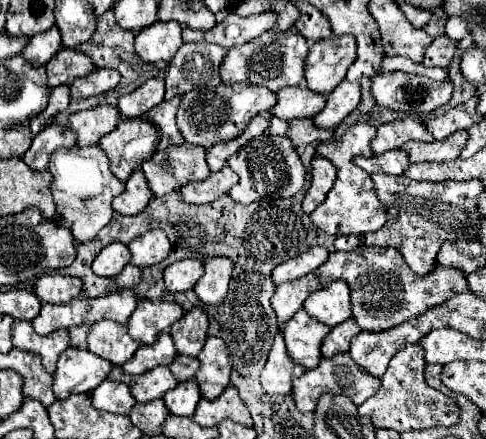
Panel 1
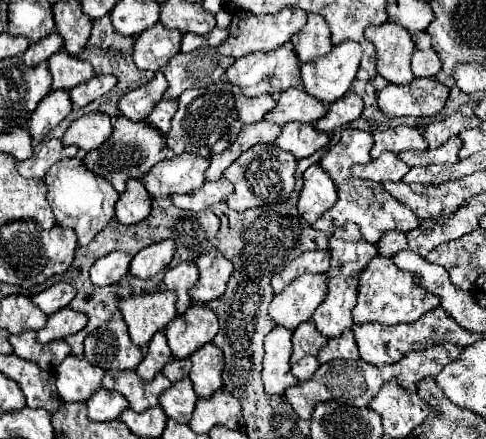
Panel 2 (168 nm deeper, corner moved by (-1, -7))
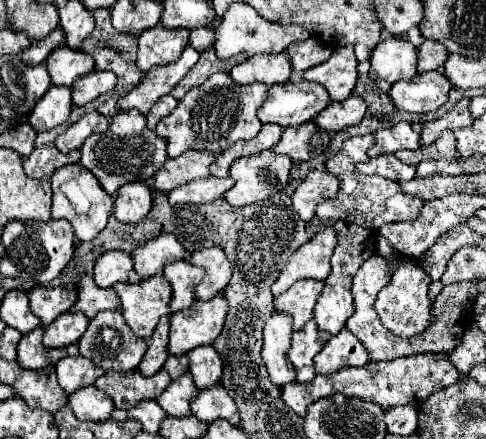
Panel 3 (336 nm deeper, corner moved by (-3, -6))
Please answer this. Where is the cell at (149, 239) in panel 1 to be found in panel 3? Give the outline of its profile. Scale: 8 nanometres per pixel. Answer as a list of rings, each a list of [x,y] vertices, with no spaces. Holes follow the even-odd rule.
[[[164,234],[132,252],[134,270],[140,274],[140,278],[162,274],[166,264],[172,264],[182,258],[184,258],[184,248],[172,234]]]

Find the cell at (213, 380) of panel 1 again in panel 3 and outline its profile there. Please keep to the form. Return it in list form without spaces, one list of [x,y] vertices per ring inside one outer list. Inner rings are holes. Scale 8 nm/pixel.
[[[198,346],[190,354],[190,372],[196,388],[208,388],[222,378],[222,360],[214,346]]]

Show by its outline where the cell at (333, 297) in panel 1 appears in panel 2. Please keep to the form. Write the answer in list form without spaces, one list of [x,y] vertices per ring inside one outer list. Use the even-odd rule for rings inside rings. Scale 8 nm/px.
[[[354,223],[338,227],[330,237],[328,295],[312,315],[312,321],[316,323],[318,333],[322,333],[324,337],[340,337],[352,325],[352,309],[356,305],[356,295],[358,295],[358,271],[362,271],[362,267],[366,267],[374,255],[378,255],[376,245],[366,243]]]

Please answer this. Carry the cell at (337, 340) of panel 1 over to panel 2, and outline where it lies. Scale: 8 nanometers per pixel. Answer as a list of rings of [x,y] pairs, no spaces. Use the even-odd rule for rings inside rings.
[[[348,329],[340,337],[328,339],[328,343],[320,349],[318,353],[320,363],[328,363],[334,359],[358,359],[358,345],[356,345],[352,329]]]

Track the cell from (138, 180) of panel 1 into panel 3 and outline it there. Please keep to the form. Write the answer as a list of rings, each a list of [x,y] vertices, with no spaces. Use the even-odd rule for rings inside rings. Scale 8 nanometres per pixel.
[[[144,182],[124,184],[114,198],[114,216],[120,222],[136,224],[146,218],[152,206],[152,190]]]

